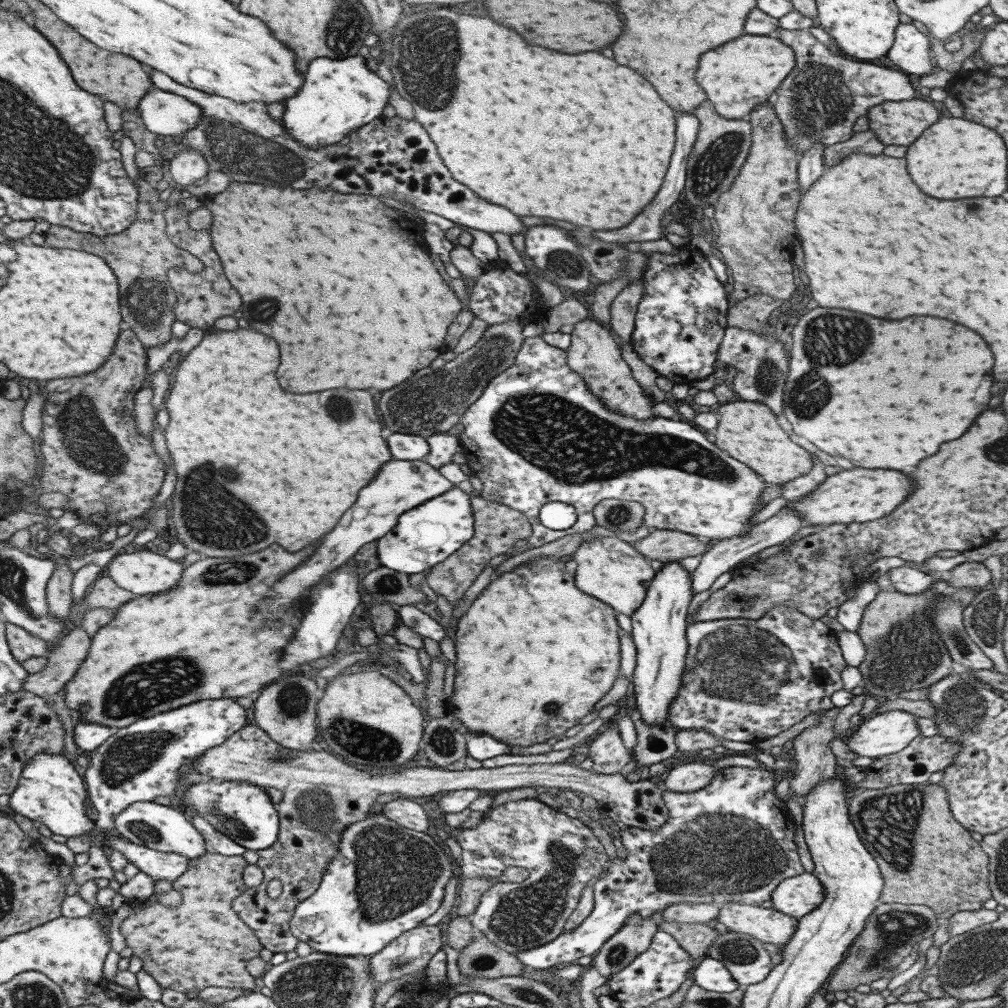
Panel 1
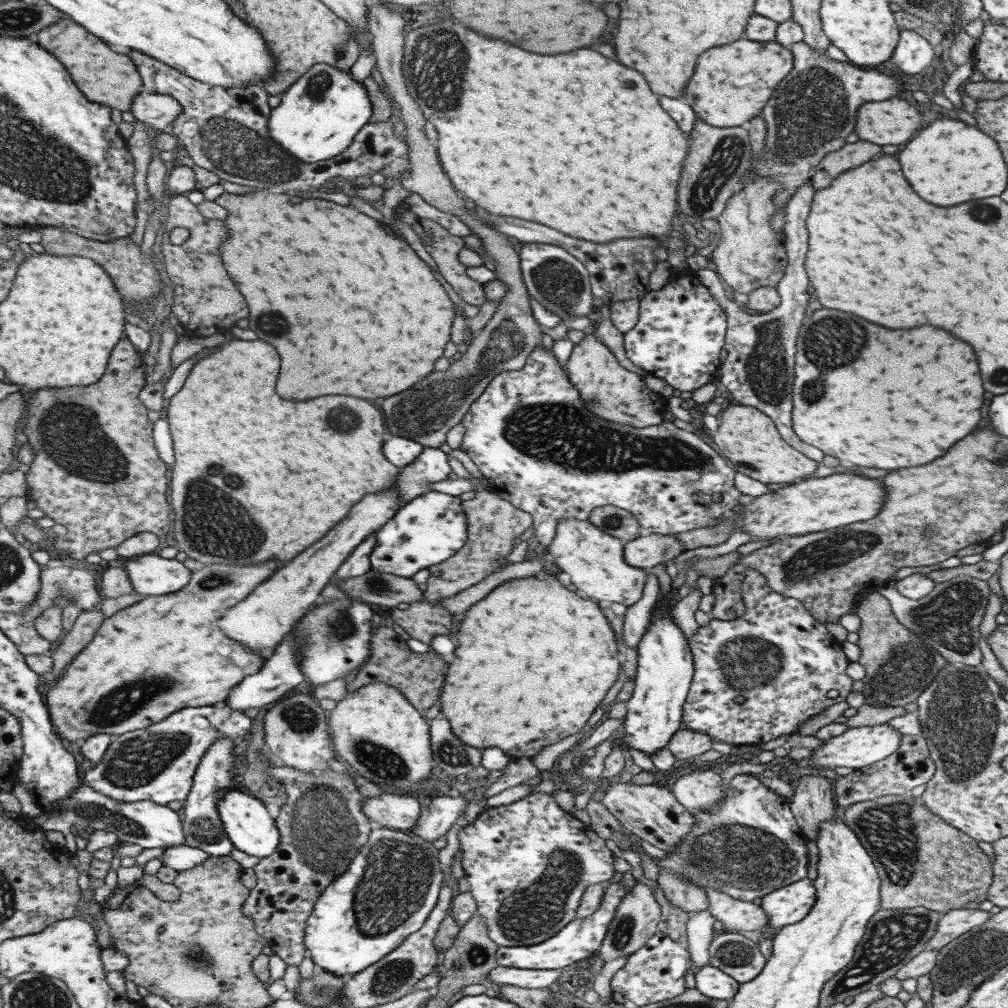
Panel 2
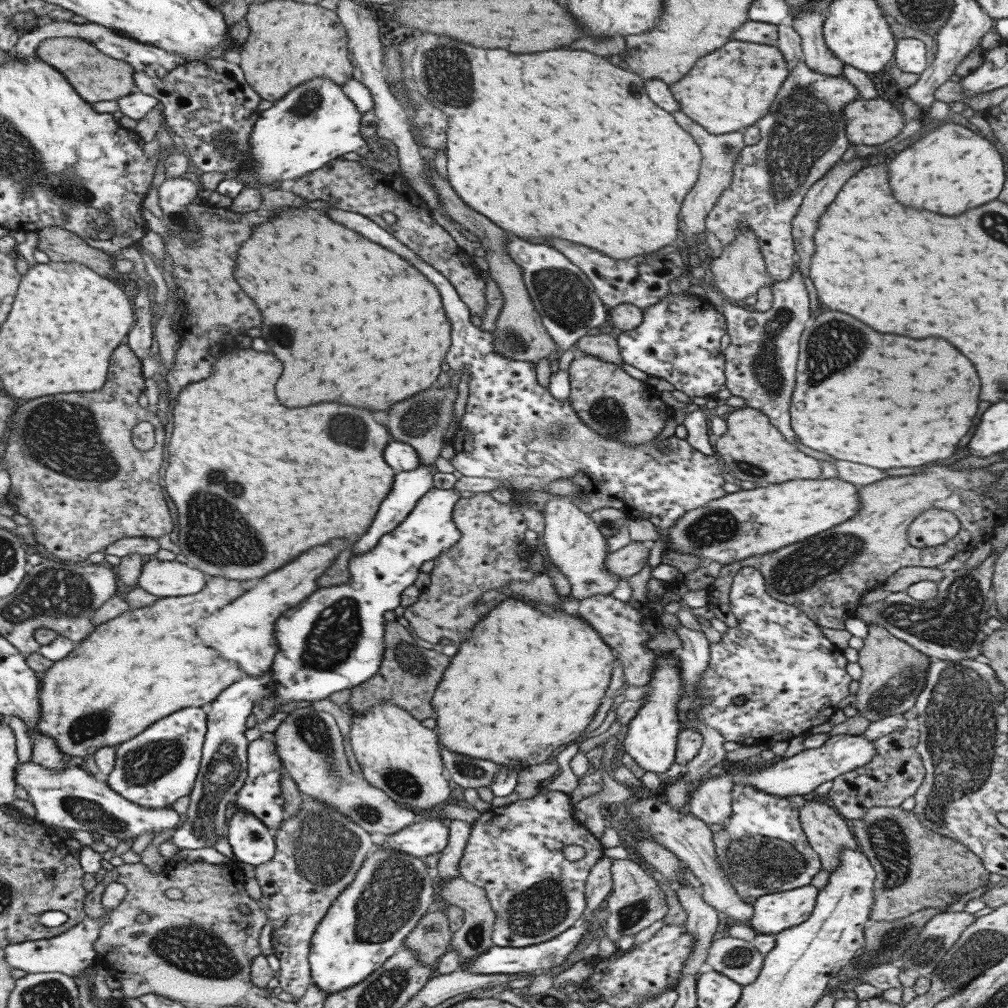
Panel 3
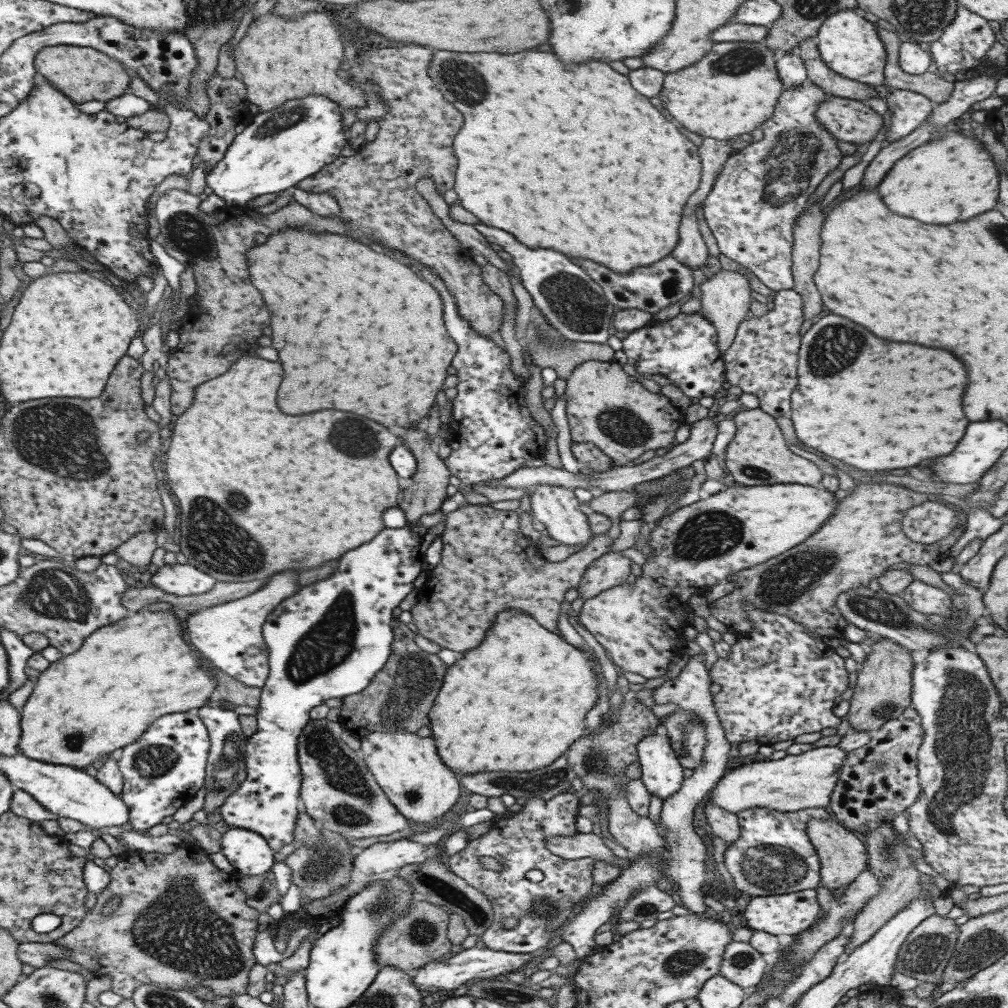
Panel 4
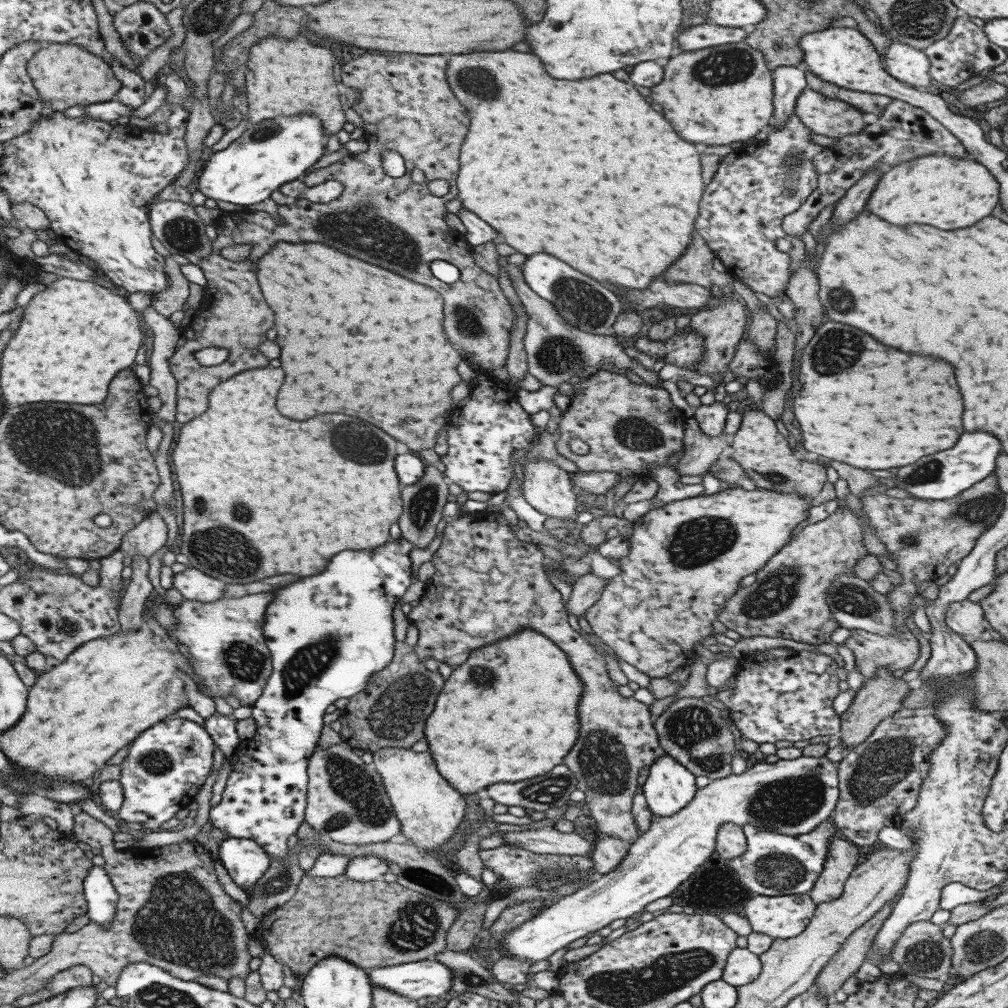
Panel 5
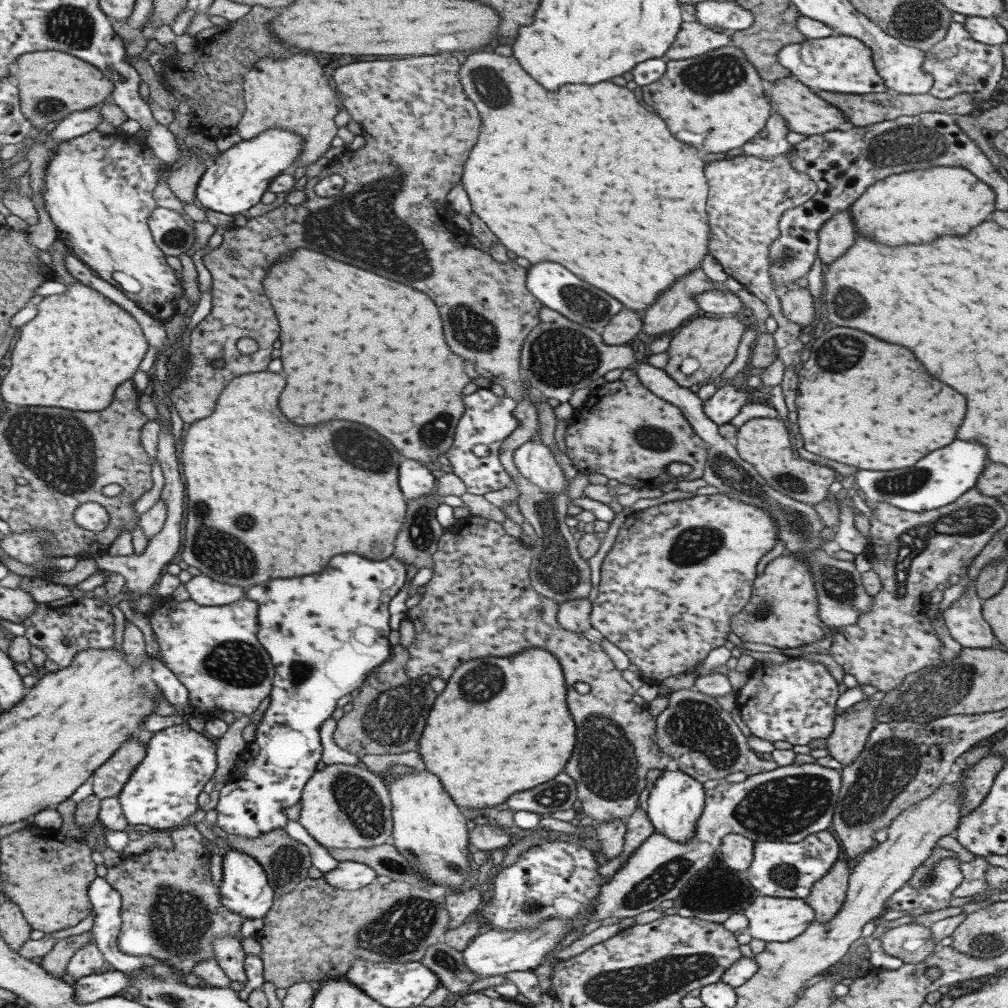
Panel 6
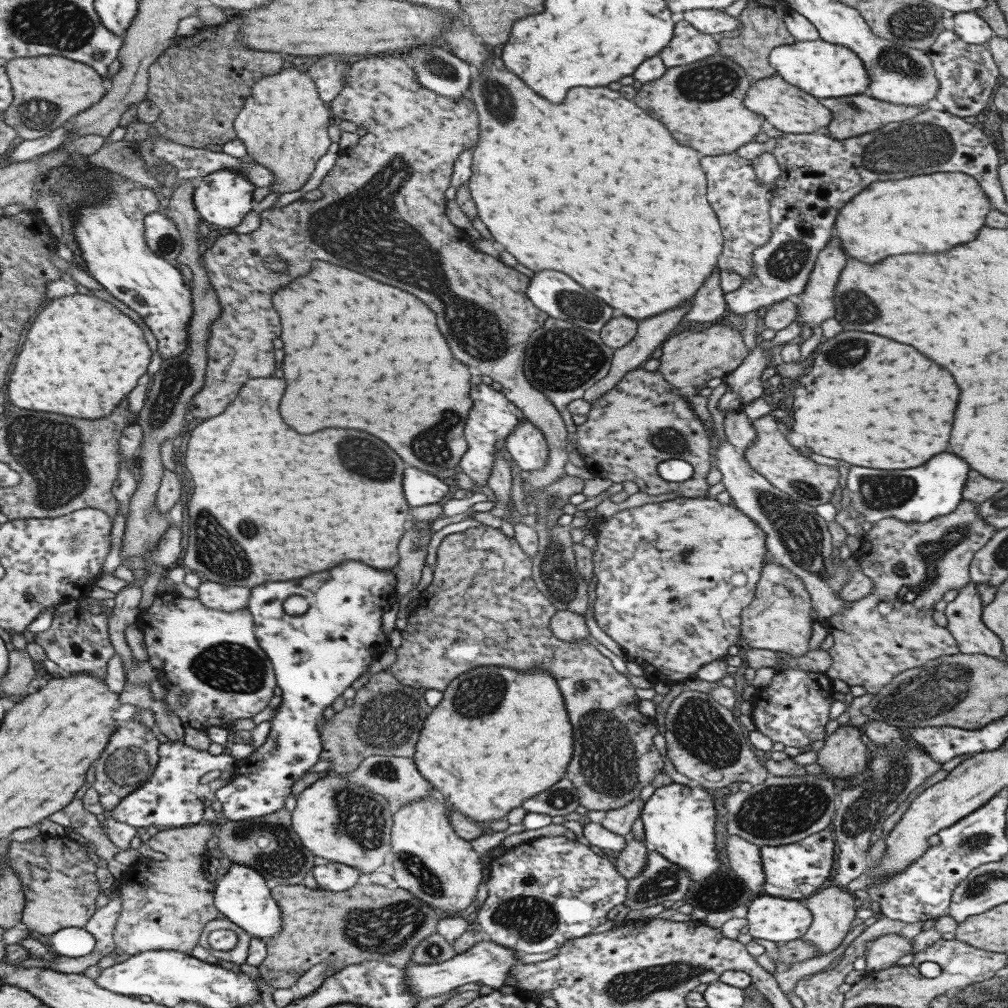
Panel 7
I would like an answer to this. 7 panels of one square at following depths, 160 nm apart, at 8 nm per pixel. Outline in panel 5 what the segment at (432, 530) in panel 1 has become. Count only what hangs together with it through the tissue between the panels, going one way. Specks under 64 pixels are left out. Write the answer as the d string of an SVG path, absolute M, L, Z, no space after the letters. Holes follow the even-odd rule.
M399 537L396 541L387 539L381 546L363 552L337 552L321 574L301 578L281 588L267 606L261 632L270 652L272 669L262 693L250 706L255 734L250 739L242 739L234 759L228 759L231 773L221 800L208 811L209 822L227 837L253 840L270 858L278 861L286 858L287 838L304 820L307 757L319 740L325 708L337 698L349 698L361 692L372 674L385 668L393 658L392 612L395 602L413 580L407 556L413 548Z

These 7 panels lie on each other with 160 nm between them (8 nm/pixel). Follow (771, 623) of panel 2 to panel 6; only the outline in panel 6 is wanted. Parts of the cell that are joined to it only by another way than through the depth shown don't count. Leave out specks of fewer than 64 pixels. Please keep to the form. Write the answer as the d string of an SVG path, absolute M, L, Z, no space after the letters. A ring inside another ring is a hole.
M797 656L781 664L769 664L769 666L756 662L744 685L735 692L734 706L739 710L740 719L749 728L751 735L771 743L776 740L785 740L792 745L807 745L813 738L826 739L832 734L833 721L839 713L835 707L837 696L839 696L837 683L829 675L825 666Z

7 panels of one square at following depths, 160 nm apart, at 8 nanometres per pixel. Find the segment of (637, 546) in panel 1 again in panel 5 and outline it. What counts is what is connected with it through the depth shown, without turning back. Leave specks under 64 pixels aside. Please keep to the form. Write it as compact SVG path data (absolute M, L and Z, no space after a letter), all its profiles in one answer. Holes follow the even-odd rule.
M592 571L582 574L571 586L571 592L567 603L565 603L565 612L573 614L576 618L583 615L603 592L606 580L598 578Z

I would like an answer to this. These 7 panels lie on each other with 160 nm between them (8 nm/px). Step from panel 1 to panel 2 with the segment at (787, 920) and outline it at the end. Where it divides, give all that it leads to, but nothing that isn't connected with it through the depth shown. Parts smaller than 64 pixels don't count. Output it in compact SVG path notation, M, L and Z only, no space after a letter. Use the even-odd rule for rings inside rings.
M705 888L707 911L725 930L733 933L754 930L764 934L772 933L767 925L767 914L752 902L738 901L716 888Z

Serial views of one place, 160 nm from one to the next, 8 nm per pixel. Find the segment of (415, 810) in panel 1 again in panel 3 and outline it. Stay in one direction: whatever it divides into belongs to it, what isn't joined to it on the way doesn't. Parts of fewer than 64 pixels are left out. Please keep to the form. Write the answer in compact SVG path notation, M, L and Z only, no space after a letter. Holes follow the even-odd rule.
M312 705L293 708L271 735L276 755L302 797L309 796L319 804L333 808L369 835L389 836L413 823L415 814L412 810L399 808L381 790L365 782L359 773L352 774L345 759L342 736L329 713L315 710Z

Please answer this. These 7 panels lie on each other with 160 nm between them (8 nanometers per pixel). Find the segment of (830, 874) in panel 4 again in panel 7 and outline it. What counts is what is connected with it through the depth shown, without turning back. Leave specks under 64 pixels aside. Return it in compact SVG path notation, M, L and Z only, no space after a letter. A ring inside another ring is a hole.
M829 881L803 900L803 904L811 913L812 921L808 929L802 934L801 939L818 950L816 956L831 952L831 950L837 948L839 942L851 929L850 922L855 917L854 910L857 907L855 896L848 893L845 888L833 885Z

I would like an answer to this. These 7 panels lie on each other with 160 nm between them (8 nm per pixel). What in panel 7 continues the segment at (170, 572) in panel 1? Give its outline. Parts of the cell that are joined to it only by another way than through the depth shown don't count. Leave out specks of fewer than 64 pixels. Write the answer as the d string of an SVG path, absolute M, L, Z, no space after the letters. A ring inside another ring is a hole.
M209 581L200 582L196 588L197 600L205 607L223 612L239 610L247 606L249 590L231 588Z

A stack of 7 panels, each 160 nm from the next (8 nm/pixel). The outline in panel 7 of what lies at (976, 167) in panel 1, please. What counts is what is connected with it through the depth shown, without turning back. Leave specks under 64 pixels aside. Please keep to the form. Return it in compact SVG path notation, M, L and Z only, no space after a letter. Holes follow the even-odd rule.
M932 172L899 180L869 183L838 210L833 233L839 237L847 256L857 258L865 264L875 264L881 258L893 254L943 252L945 248L969 242L984 225L990 209L988 198L972 176L963 172Z

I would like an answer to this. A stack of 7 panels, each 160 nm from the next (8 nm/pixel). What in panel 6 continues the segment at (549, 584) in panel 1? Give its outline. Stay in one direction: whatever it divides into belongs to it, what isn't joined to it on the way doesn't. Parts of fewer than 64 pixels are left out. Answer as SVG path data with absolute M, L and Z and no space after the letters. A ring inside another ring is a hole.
M526 648L525 650L513 653L511 656L494 657L484 656L483 658L474 658L461 663L452 673L451 678L447 679L447 684L433 701L432 707L426 716L422 733L418 740L416 751L424 760L424 769L431 772L440 782L443 790L453 800L453 803L459 808L469 808L469 810L481 810L483 808L492 809L498 804L502 804L503 800L513 794L513 792L521 792L521 790L531 790L533 786L552 780L551 776L559 774L565 766L565 760L571 756L571 750L575 746L575 724L569 716L569 710L565 706L566 694L565 679L556 656L547 652L542 648ZM467 688L483 688L481 692L473 694L471 698L467 698Z

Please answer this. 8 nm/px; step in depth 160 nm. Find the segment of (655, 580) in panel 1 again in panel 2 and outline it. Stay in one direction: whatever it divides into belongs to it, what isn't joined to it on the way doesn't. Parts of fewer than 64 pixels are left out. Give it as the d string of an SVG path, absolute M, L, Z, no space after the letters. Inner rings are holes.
M670 591L661 601L661 607L655 607L654 604L648 627L636 644L637 659L633 690L625 701L622 746L639 749L647 756L666 746L671 735L683 727L682 704L688 693L693 667L692 654L685 635L674 624L670 615L677 599L677 594Z

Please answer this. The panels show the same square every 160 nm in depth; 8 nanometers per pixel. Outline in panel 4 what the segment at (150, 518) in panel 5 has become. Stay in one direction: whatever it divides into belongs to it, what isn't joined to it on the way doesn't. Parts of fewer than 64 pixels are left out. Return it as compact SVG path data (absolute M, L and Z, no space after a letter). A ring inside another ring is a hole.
M159 529L135 533L123 544L117 546L115 549L116 555L131 566L145 567L149 565L151 554L156 548L155 535L157 531Z

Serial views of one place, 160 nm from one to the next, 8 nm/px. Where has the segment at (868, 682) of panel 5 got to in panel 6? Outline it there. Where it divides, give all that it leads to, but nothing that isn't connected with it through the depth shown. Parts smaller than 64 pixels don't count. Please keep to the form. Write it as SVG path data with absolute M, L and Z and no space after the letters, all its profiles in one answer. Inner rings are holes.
M861 699L833 721L832 734L826 738L828 755L842 766L851 764L864 747L869 731L874 727L877 701Z

